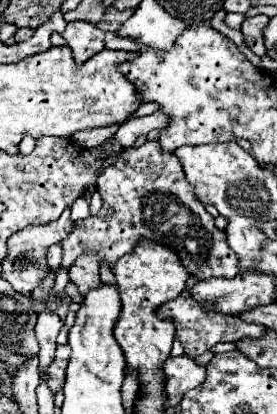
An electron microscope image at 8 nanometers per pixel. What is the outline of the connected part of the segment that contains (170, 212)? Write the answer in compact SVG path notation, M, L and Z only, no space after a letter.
M147 141L141 147L125 149L123 155L99 175L97 191L103 199L99 213L75 221L69 237L61 241L63 267L69 269L75 257L85 251L95 251L101 265L105 263L115 267L123 255L135 251L139 241L149 239L173 249L183 267L197 279L231 277L231 273L239 273L237 261L227 261L225 233L213 225L213 217L195 197L179 159L173 153L161 153L157 141Z

